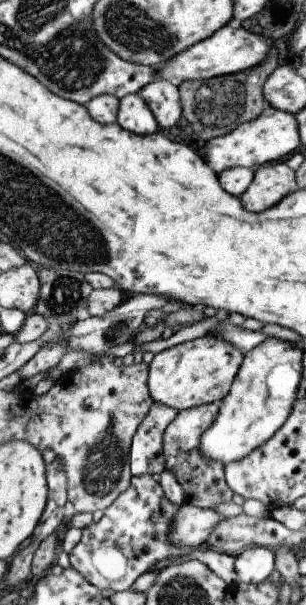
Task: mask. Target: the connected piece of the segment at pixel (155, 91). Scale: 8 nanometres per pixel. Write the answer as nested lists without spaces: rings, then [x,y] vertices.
[[[156,79],[145,84],[137,93],[147,104],[160,130],[180,125],[182,111],[176,84]]]

